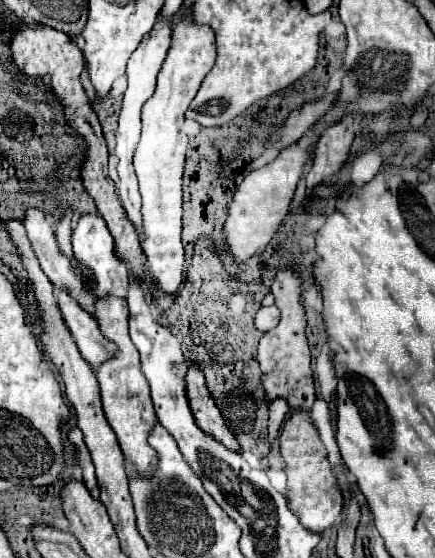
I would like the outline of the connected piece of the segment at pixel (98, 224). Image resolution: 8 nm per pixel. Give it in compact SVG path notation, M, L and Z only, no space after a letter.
M97 212L83 214L77 222L75 232L73 232L73 254L81 264L91 268L91 272L95 276L95 292L99 296L105 296L105 294L125 296L125 290L129 286L129 272L127 272L125 264L121 260L117 260L113 248L115 248L113 238L111 238L103 218Z

